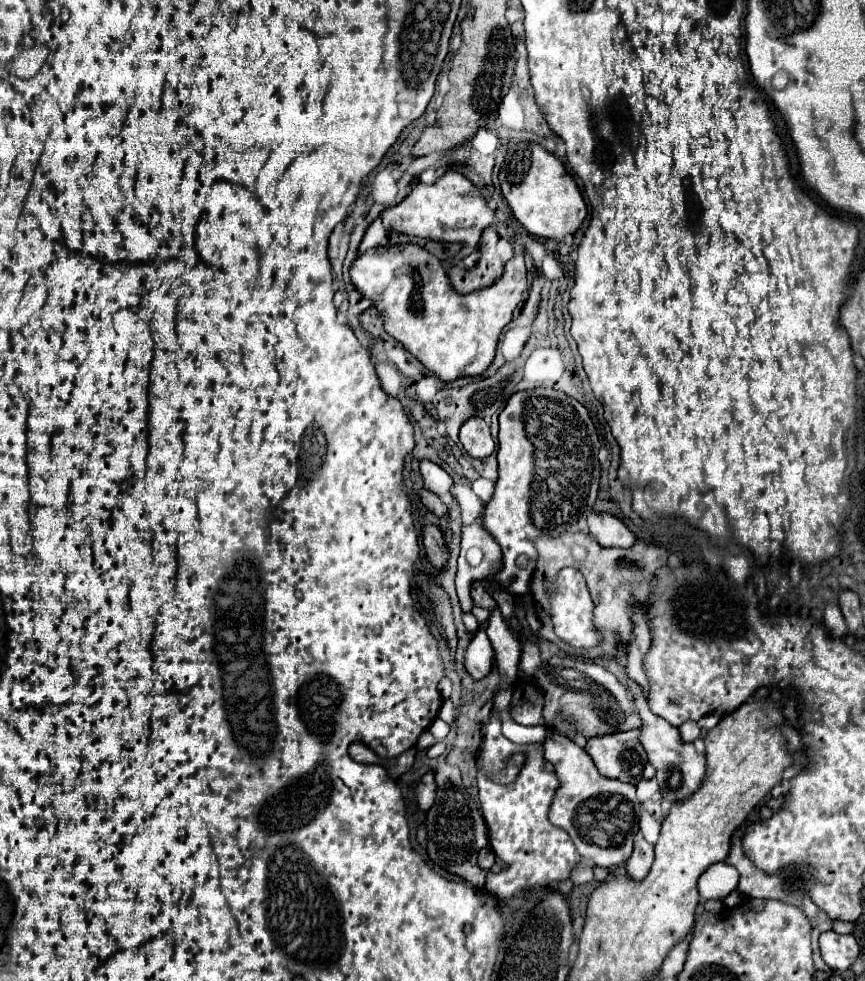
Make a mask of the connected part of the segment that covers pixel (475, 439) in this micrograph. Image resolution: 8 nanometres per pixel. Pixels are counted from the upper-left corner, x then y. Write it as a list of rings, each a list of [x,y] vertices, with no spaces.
[[[470,418],[460,428],[460,442],[472,458],[488,458],[494,452],[490,426],[482,418]]]

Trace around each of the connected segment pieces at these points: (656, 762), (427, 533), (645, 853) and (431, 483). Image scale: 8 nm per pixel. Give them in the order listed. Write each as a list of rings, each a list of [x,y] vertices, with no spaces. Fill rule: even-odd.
[[[626,676],[626,680],[628,680],[628,690],[630,690],[632,698],[636,700],[636,712],[640,714],[640,720],[642,720],[642,728],[640,728],[640,736],[638,738],[640,738],[640,744],[644,746],[644,750],[648,754],[650,764],[656,768],[656,780],[660,784],[662,794],[670,802],[678,802],[678,800],[688,798],[690,794],[694,794],[700,788],[702,778],[706,774],[706,758],[704,758],[704,754],[696,752],[694,744],[684,742],[680,738],[680,732],[678,732],[676,726],[672,726],[664,718],[652,714],[648,710],[646,696],[644,696],[642,688],[630,676]]]
[[[426,524],[422,528],[422,534],[424,534],[424,548],[426,548],[426,554],[428,554],[428,560],[442,568],[446,564],[446,558],[448,558],[448,550],[446,550],[446,544],[444,544],[444,538],[442,538],[442,532],[438,530],[438,526],[434,524]]]
[[[638,832],[636,838],[634,838],[634,852],[632,852],[632,858],[626,862],[626,870],[628,870],[628,876],[638,880],[638,878],[644,878],[652,866],[652,860],[654,860],[654,846],[646,842],[646,838]]]
[[[420,460],[420,474],[422,474],[424,488],[428,488],[430,492],[434,492],[438,496],[450,492],[452,478],[438,464],[434,464],[430,460]]]

